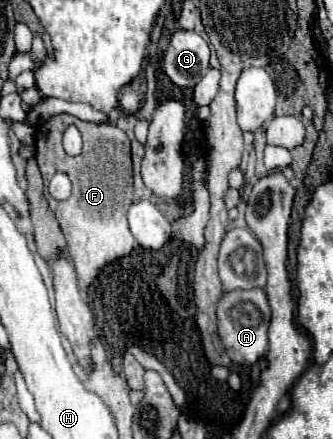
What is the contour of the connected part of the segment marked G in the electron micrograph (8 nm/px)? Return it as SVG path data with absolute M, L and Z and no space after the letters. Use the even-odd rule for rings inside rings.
M176 30L164 52L164 72L180 88L192 88L208 70L210 48L192 30Z

